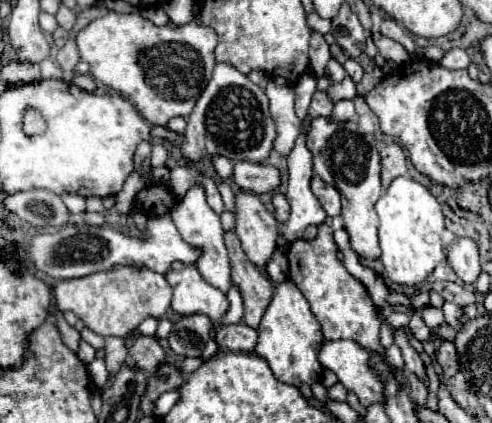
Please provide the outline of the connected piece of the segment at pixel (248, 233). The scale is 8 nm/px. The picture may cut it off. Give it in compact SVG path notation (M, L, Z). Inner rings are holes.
M238 193L236 195L236 227L242 247L248 259L258 265L266 267L272 259L280 225L270 211L262 205L262 201L254 193Z

